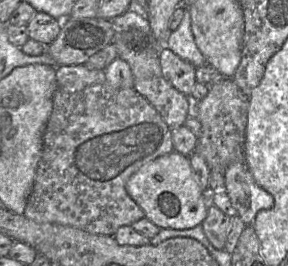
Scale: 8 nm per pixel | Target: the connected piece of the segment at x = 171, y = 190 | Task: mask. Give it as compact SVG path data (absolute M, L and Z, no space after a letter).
M175 150L143 165L128 179L125 188L128 195L144 211L145 217L160 229L190 229L201 225L206 218L208 195L194 179L189 157Z

